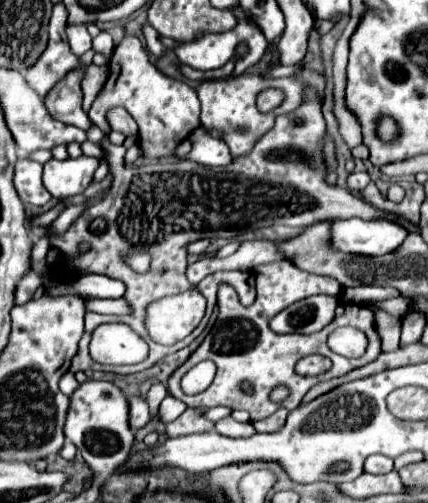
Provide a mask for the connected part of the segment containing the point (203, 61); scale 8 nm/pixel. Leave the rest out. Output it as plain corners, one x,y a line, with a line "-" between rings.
197,36
197,40
177,42
175,54
179,62
195,70
215,70
223,66
231,56
241,36

